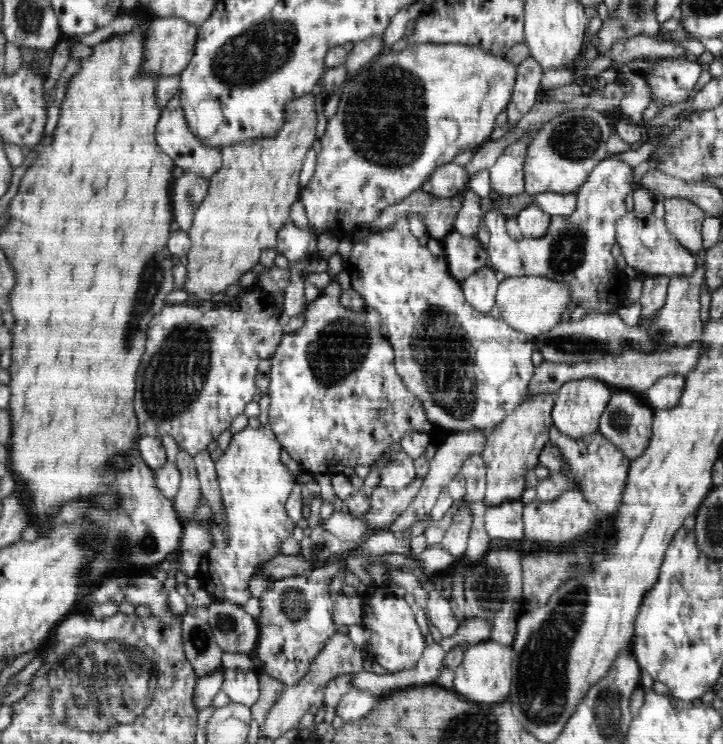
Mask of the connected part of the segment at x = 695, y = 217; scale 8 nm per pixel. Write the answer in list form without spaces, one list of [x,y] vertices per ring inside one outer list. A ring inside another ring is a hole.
[[[680,197],[662,199],[665,225],[670,234],[688,251],[696,253],[703,247],[702,223],[705,212],[693,202]]]

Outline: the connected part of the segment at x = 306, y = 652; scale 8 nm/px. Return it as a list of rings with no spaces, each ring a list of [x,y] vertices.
[[[328,561],[327,565],[312,569],[306,575],[278,578],[258,596],[260,638],[253,653],[253,657],[261,662],[258,671],[269,673],[272,678],[277,678],[286,686],[295,685],[306,676],[312,662],[326,646],[328,638],[332,638],[337,632],[332,619],[334,604],[328,587],[332,578],[338,578],[343,561]]]

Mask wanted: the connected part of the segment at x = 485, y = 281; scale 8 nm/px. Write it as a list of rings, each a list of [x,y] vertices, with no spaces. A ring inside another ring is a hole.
[[[490,266],[476,270],[461,282],[465,299],[481,313],[490,313],[492,310],[498,286],[495,270]]]

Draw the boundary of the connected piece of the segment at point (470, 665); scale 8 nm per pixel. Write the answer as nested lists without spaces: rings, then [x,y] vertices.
[[[492,640],[467,646],[462,662],[453,670],[452,690],[462,699],[471,702],[494,704],[509,698],[512,683],[513,647]]]

